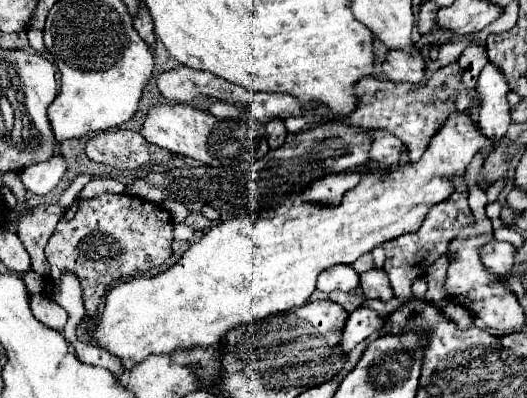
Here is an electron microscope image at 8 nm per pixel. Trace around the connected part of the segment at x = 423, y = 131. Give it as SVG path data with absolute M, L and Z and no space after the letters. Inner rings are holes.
M449 63L447 67L441 67L423 87L365 77L359 81L359 85L355 85L355 93L359 97L359 115L343 117L341 123L367 129L385 129L393 133L395 137L405 141L411 161L419 161L431 137L437 133L437 129L441 129L451 111L469 113L473 105L479 105L479 93L467 89L461 81L459 63Z

